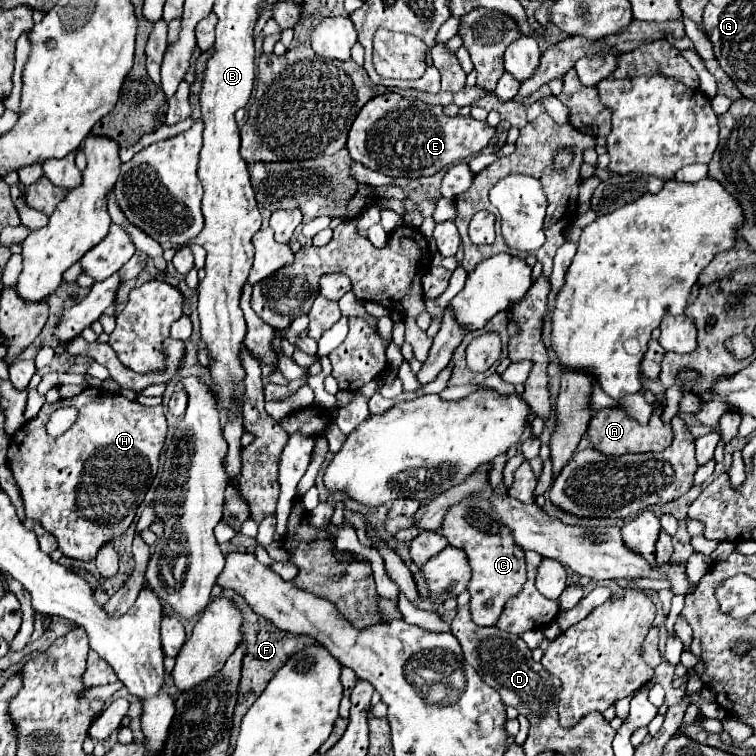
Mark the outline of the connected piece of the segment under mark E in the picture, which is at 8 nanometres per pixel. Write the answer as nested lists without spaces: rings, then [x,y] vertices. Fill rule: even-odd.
[[[385,92],[371,98],[357,114],[349,130],[347,150],[355,162],[381,174],[393,178],[421,178],[433,176],[453,162],[463,162],[475,152],[483,152],[495,136],[495,128],[489,128],[485,122],[473,120],[471,116],[451,118],[443,114],[441,106],[411,102],[395,92]]]

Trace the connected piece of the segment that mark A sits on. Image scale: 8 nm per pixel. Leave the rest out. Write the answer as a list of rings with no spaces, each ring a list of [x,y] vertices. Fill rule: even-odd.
[[[621,406],[603,408],[603,410],[595,412],[595,416],[589,422],[587,434],[589,434],[593,448],[601,450],[607,456],[621,456],[621,454],[629,454],[629,452],[661,452],[673,442],[673,430],[671,430],[671,426],[663,424],[661,410],[657,410],[657,414],[653,414],[653,418],[649,418],[649,422],[645,426],[641,426]]]

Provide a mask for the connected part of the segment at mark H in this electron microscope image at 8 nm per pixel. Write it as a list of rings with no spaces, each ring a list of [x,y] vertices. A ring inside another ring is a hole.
[[[85,388],[81,394],[77,394],[75,398],[69,398],[69,400],[61,400],[61,402],[55,402],[55,404],[43,404],[39,416],[35,420],[29,420],[23,424],[23,428],[19,428],[13,436],[11,436],[11,444],[9,444],[9,454],[7,454],[7,464],[15,476],[15,482],[19,486],[19,492],[21,492],[21,498],[23,498],[23,506],[25,506],[25,514],[27,518],[39,522],[47,532],[51,532],[57,542],[59,542],[59,550],[67,556],[67,558],[73,558],[73,560],[93,560],[97,550],[111,542],[113,538],[121,536],[133,522],[135,518],[135,512],[137,508],[141,506],[155,474],[157,474],[157,464],[159,464],[159,454],[163,450],[163,440],[165,440],[165,434],[167,434],[167,422],[165,422],[165,410],[163,406],[155,406],[155,408],[147,408],[147,406],[141,406],[139,402],[133,402],[133,400],[127,400],[125,396],[121,394],[113,394],[113,392],[107,392],[103,388]],[[63,406],[73,406],[77,408],[79,412],[79,418],[75,420],[75,424],[59,438],[51,438],[47,432],[45,432],[45,424],[49,420],[49,416],[57,410],[57,408],[63,408]]]

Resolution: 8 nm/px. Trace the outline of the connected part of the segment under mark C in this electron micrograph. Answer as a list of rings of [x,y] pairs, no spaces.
[[[473,496],[457,506],[449,506],[441,524],[441,536],[447,536],[451,546],[461,548],[467,554],[471,566],[467,590],[471,594],[469,608],[473,622],[477,626],[493,626],[499,620],[505,602],[515,596],[527,580],[525,550],[513,542],[513,534],[509,534],[509,528],[501,522],[501,518],[497,518],[487,496]]]

